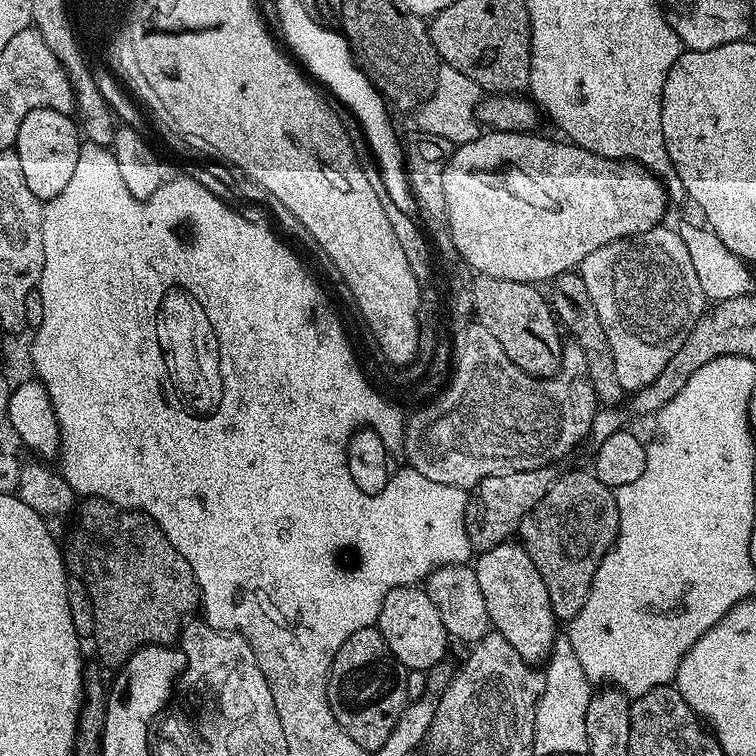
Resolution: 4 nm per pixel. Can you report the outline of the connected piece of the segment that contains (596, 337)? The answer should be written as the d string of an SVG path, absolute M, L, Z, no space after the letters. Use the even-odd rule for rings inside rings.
M571 271L557 276L553 281L554 298L552 297L553 313L563 329L572 334L571 339L582 347L583 357L586 358L586 377L591 383L593 397L603 407L617 407L621 405L626 393L618 374L615 373L613 351L610 350L609 339L606 330L602 327L601 318L594 308L593 299L590 298L586 284L578 272Z

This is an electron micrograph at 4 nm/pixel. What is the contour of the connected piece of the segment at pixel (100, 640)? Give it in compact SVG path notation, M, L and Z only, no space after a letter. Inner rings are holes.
M88 498L79 505L75 516L76 525L68 536L68 548L66 544L63 549L64 562L69 573L81 580L90 594L96 623L94 643L100 651L99 663L119 666L147 644L175 645L181 639L186 621L191 617L188 615L195 608L197 611L202 604L200 588L196 585L194 570L190 570L190 562L186 562L186 558L174 550L170 538L166 538L164 531L142 512L121 508L119 504L111 504L108 500Z

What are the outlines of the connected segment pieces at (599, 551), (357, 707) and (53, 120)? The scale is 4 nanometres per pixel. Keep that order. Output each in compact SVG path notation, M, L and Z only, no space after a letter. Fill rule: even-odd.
M591 470L568 472L565 476L563 473L552 483L547 494L533 506L532 511L524 515L520 522L518 540L530 554L534 566L538 566L542 582L546 582L546 594L550 594L550 606L557 621L571 622L578 610L582 610L590 594L594 574L605 554L612 551L619 535L620 519L616 513L615 491L598 482L596 473Z
M379 627L358 630L342 642L328 671L328 701L338 726L342 726L342 730L368 753L377 752L382 742L390 738L390 730L394 730L410 701L407 671L398 658L394 658L390 646L386 646Z
M39 108L30 110L30 114L22 118L22 126L18 126L18 134L14 137L14 151L18 154L18 162L22 162L26 186L30 186L30 191L40 201L47 202L62 194L78 167L81 147L82 133L69 113Z

